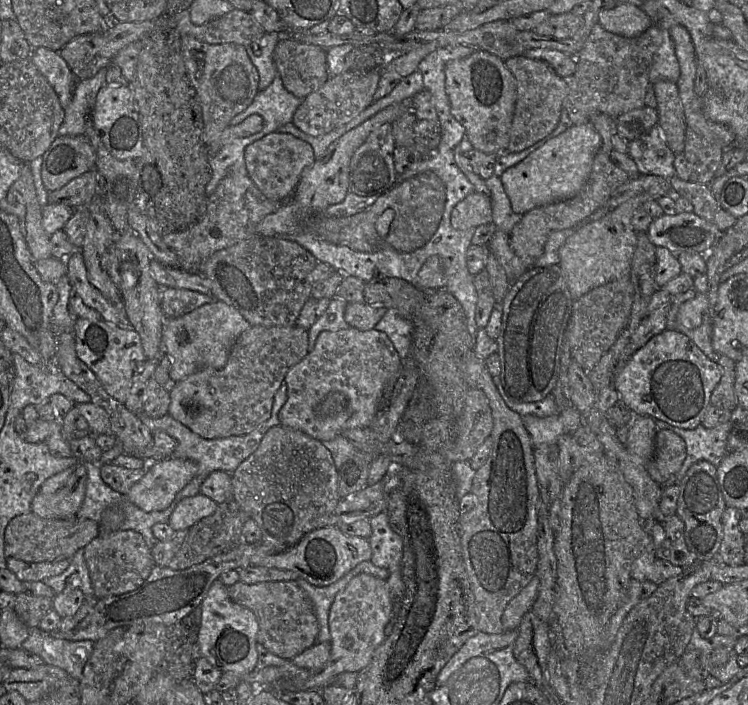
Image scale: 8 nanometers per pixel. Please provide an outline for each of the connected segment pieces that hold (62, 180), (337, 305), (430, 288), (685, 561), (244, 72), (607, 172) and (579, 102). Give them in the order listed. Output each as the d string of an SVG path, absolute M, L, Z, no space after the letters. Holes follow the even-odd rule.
M86 134L78 136L59 135L53 142L44 157L43 181L50 191L56 191L64 187L73 179L96 168L97 151Z
M334 295L330 299L330 304L324 314L308 330L308 353L315 346L316 339L322 331L339 331L350 328L345 321L345 309L347 301Z
M468 46L439 48L418 65L424 89L433 97L439 120L440 143L435 150L398 175L393 186L385 193L362 197L348 192L342 202L308 215L295 232L280 237L305 248L317 262L329 264L334 270L365 283L392 277L403 279L427 293L447 291L460 302L468 324L475 333L477 292L473 276L466 267L466 252L476 228L456 230L450 221L454 206L475 192L473 185L455 164L454 150L457 146L463 152L474 148L465 136L465 128L451 115L445 91L446 64L468 57L474 51ZM434 255L442 259L441 269L427 281L418 281L421 267Z
M677 514L670 516L663 523L665 539L655 549L655 555L659 559L667 560L674 566L688 567L697 560L686 547L684 541L684 523Z
M183 35L182 55L190 80L200 97L204 119L204 140L208 146L230 126L237 114L244 111L259 92L259 74L244 46L233 43L208 44Z
M600 150L594 157L592 170L586 183L576 196L568 200L536 207L522 216L510 233L509 246L511 250L521 259L527 270L534 267L536 260L544 252L544 246L551 232L570 229L579 224L597 209L603 207L611 193L630 179L632 177L613 164L610 155Z
M596 23L583 48L576 58L576 71L568 79L569 92L563 101L563 108L567 111L568 117L573 125L589 123L592 113L605 113L616 119L623 113L645 106L644 99L649 85L649 73L653 56L662 42L661 28L652 24L641 35L633 38L626 38L606 31Z

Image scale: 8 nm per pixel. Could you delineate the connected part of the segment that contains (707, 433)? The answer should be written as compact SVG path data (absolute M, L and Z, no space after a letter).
M653 419L653 421L657 430L672 431L685 443L685 459L679 471L673 476L673 483L669 484L679 484L694 463L705 460L717 466L728 453L727 438L732 427L732 421L711 428L698 425L693 429L675 427L658 419Z

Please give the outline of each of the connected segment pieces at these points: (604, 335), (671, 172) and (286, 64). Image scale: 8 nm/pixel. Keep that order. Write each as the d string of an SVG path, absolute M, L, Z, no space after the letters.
M627 275L598 286L575 299L566 330L566 341L568 341L573 360L580 364L584 370L589 371L594 368L626 327L631 312L633 295L633 284L630 275Z
M658 124L647 134L629 142L628 155L636 163L640 175L657 175L667 180L675 175L675 154L669 149Z
M281 39L273 60L285 89L299 99L317 91L329 78L326 50L313 44Z

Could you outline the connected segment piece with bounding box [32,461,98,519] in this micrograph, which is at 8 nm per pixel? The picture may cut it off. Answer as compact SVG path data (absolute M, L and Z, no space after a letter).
M80 461L47 480L34 497L32 512L47 519L76 516L90 484L87 465L98 465L98 463Z

